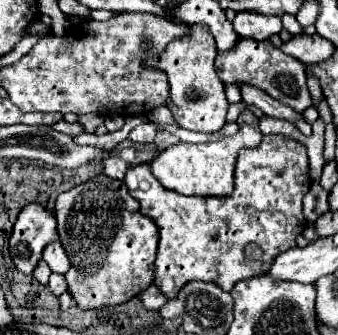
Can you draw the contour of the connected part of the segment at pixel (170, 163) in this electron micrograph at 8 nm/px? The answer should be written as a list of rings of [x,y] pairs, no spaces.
[[[249,109],[241,111],[237,119],[239,131],[235,135],[223,137],[219,141],[211,143],[177,143],[167,147],[153,163],[151,163],[151,173],[155,179],[181,195],[229,195],[233,191],[233,169],[237,161],[237,153],[243,147],[257,147],[261,141],[261,131],[259,131],[259,117],[255,117]]]

